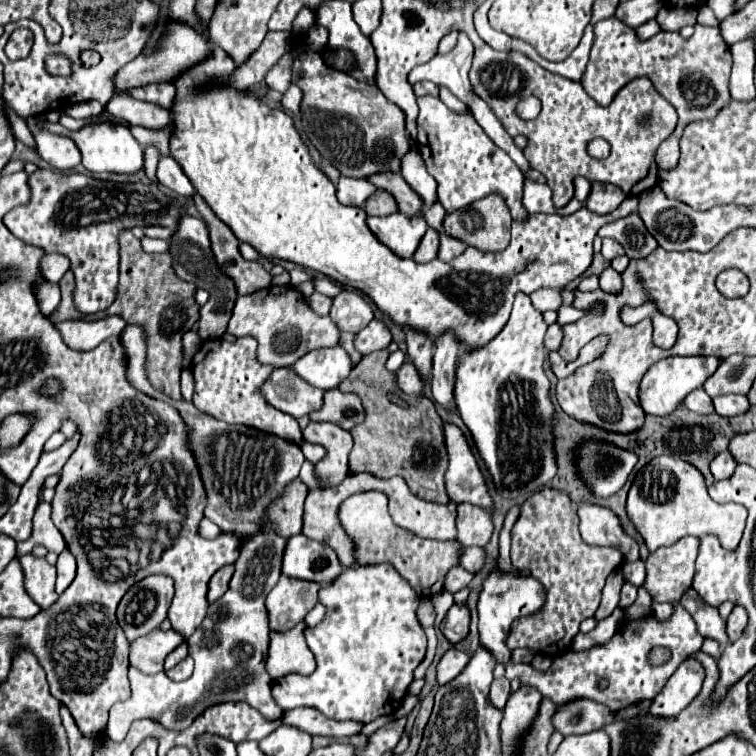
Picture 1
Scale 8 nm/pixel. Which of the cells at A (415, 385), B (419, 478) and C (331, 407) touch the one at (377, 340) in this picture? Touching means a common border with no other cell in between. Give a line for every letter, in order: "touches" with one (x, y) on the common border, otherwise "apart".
A: apart
B: touches (374, 351)
C: apart

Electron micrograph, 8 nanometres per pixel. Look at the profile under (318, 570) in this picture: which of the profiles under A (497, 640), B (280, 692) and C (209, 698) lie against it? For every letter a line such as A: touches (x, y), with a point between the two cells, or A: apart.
A: apart
B: touches (334, 578)
C: touches (282, 556)

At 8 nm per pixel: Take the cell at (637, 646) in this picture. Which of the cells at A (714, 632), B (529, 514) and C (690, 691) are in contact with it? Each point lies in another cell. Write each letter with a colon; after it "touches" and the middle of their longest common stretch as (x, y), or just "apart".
A: touches (692, 619)
B: touches (563, 653)
C: touches (671, 675)

